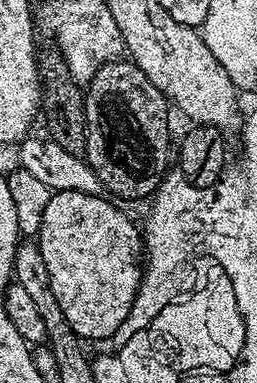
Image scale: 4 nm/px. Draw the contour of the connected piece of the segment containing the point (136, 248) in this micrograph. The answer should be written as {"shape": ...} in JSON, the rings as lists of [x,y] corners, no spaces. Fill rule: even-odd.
{"shape":[[[54,192],[36,237],[52,277],[52,294],[82,342],[106,340],[124,328],[142,281],[144,236],[117,206],[102,194]]]}

